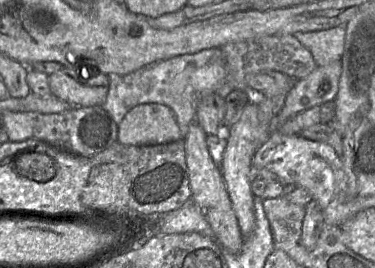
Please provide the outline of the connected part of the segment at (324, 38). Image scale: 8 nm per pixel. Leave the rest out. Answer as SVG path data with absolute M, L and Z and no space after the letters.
M345 28L297 32L293 36L312 54L317 67L326 66L340 60L345 43Z

